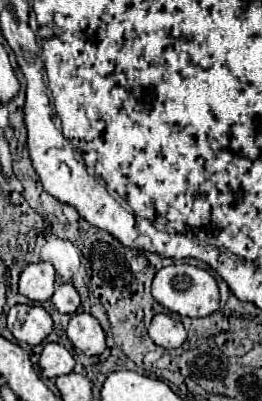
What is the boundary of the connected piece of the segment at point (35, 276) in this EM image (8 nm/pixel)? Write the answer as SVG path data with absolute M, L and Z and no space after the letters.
M50 262L28 264L20 274L20 294L34 302L44 302L54 294L54 266Z

